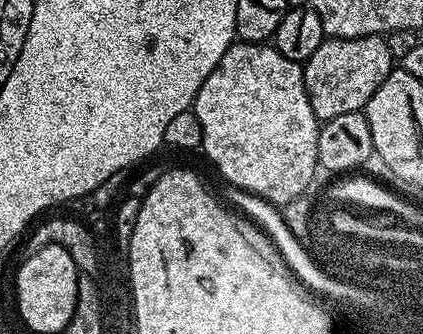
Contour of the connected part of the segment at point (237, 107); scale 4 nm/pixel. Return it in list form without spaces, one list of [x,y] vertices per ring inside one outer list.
[[[233,42],[222,54],[222,62],[210,70],[202,90],[198,90],[194,111],[202,122],[202,152],[225,176],[233,188],[258,194],[274,205],[283,206],[306,192],[318,165],[318,134],[321,121],[310,106],[304,85],[304,69],[286,58],[271,43]]]

